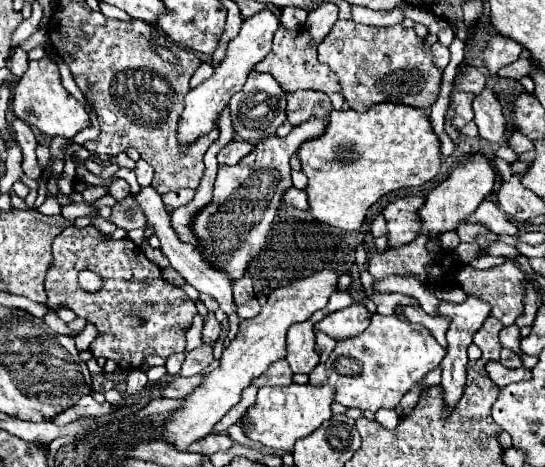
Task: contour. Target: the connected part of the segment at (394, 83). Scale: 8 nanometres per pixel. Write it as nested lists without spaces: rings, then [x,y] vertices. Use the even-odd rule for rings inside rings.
[[[338,20],[330,34],[318,44],[320,62],[328,64],[342,84],[342,96],[356,112],[366,112],[380,102],[408,104],[428,110],[440,94],[442,70],[434,64],[430,46],[416,36],[414,28],[386,26],[374,28]]]

